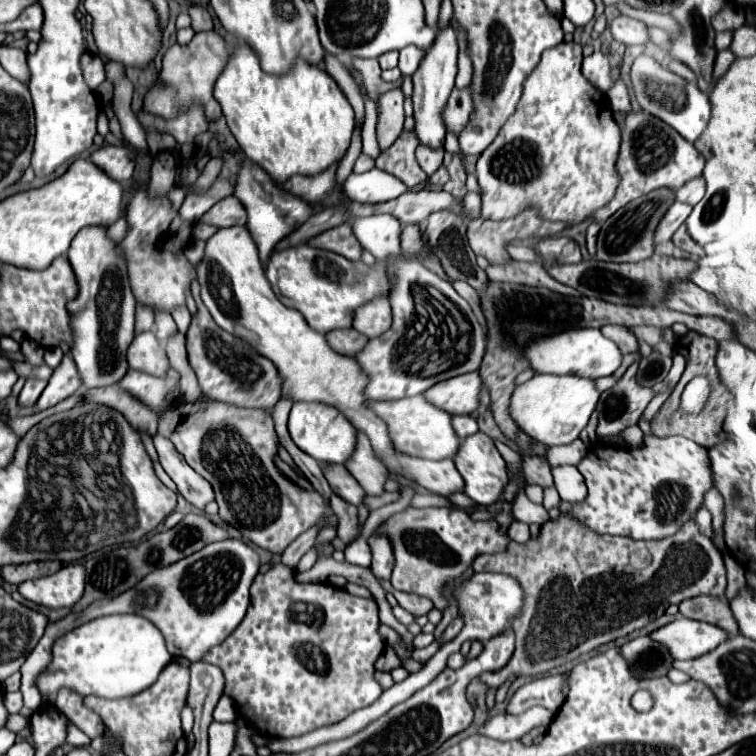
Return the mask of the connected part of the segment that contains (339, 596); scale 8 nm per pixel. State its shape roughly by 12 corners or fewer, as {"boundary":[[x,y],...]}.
{"boundary":[[256,575],[202,661],[238,717],[300,737],[382,695],[378,605]]}

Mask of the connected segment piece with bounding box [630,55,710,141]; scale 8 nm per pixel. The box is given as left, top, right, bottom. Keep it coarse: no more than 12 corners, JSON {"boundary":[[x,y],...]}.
{"boundary":[[650,55],[630,69],[634,95],[688,141],[702,135],[710,101],[696,83]]}

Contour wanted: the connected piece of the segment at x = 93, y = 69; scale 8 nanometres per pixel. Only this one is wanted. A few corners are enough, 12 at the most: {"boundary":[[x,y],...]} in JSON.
{"boundary":[[86,51],[82,75],[94,91],[106,79],[102,57]]}

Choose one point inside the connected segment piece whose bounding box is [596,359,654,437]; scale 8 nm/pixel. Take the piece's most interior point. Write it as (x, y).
(619, 407)

